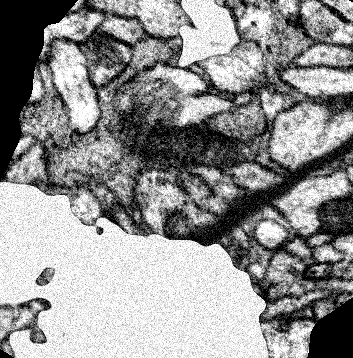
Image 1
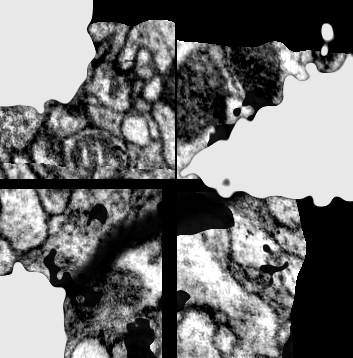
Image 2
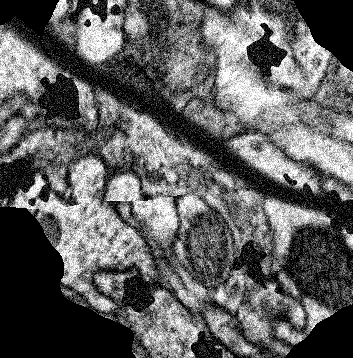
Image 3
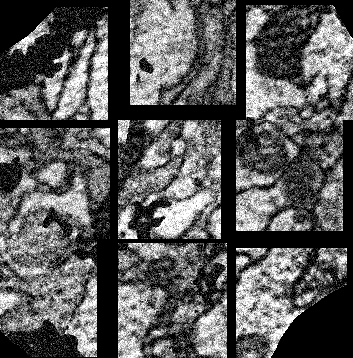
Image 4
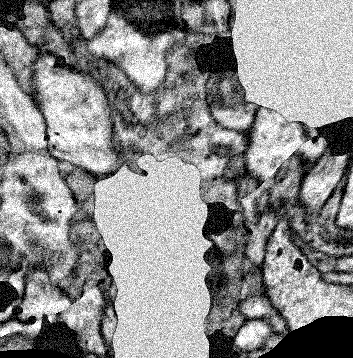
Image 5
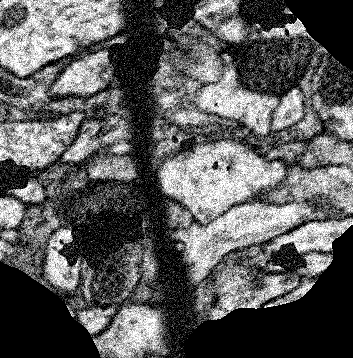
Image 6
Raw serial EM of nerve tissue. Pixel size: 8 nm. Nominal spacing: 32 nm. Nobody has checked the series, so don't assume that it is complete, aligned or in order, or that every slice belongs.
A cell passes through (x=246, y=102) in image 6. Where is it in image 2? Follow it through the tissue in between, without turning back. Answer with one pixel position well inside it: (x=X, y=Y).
(x=182, y=161)

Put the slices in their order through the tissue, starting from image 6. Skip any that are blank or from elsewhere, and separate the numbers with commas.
6, 5, 3, 2, 1, 4

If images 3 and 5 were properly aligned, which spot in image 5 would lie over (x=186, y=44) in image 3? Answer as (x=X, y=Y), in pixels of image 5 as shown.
(x=90, y=263)

